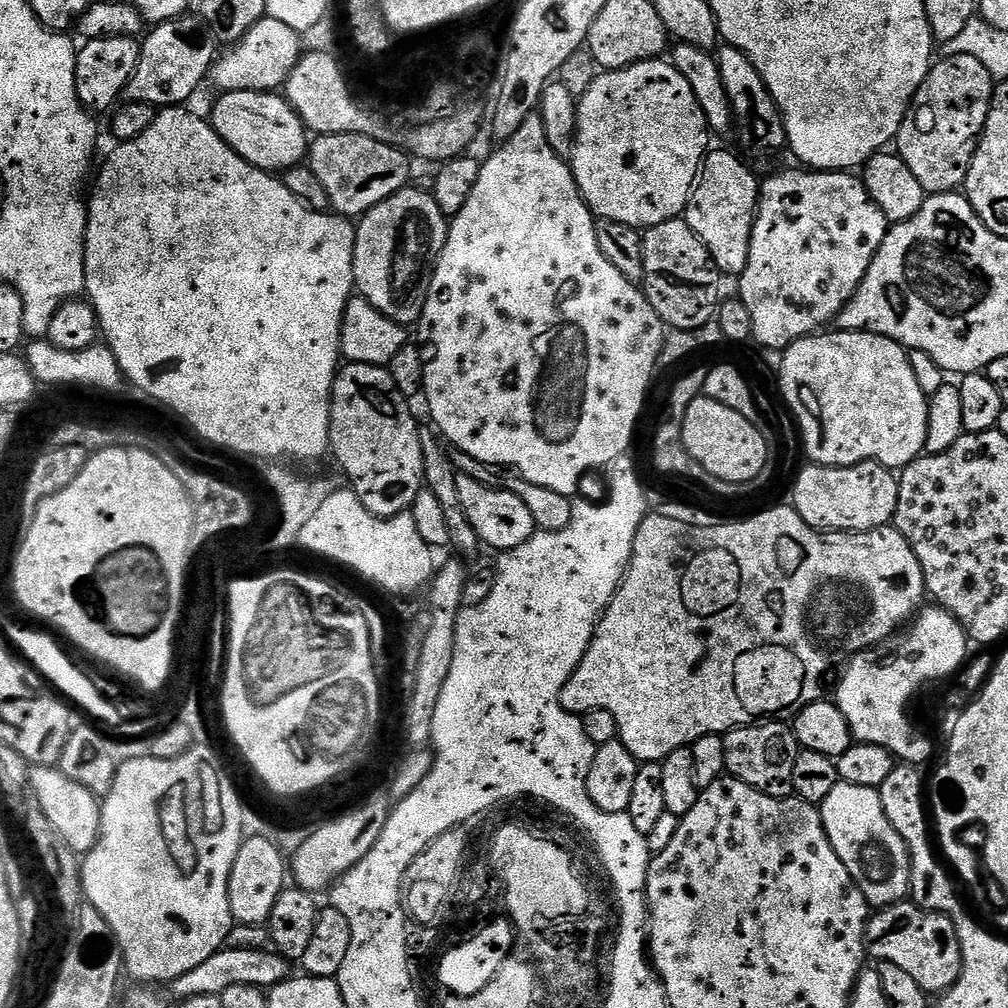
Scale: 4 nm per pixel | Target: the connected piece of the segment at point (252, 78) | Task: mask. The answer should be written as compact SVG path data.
M264 15L248 33L227 49L228 52L213 63L210 84L217 93L225 92L276 92L288 82L288 75L302 55L301 33L290 30L286 22Z

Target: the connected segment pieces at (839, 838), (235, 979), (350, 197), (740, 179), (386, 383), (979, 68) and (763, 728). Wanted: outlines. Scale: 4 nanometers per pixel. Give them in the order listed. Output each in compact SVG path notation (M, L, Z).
M843 782L834 786L830 794L818 805L820 817L824 823L826 834L846 870L850 870L850 878L858 886L873 909L879 910L890 904L901 903L909 895L912 887L912 859L908 853L908 847L903 838L890 826L890 818L886 818L886 810L882 810L882 798L879 791L866 786L850 786Z
M225 946L216 952L206 962L194 966L194 970L186 970L186 974L179 976L177 980L171 981L171 995L177 1001L183 1002L191 996L218 996L230 986L258 986L269 989L283 980L289 979L289 961L275 950L263 952L260 948L232 948Z
M355 132L329 136L320 134L311 141L310 167L326 189L333 213L359 218L384 200L389 200L409 183L409 157L399 147L391 148L382 141L375 136L358 136Z
M714 148L705 155L704 163L700 165L682 218L706 246L716 271L725 277L739 278L750 258L750 238L760 201L761 181L756 180L755 174L739 160L741 157L735 151Z
M345 363L332 383L328 446L331 455L336 455L341 470L348 475L347 483L352 493L375 516L397 516L399 512L409 511L414 498L425 487L420 428L408 404L409 401L396 389L384 366Z
M945 55L943 59L937 59L933 63L922 86L916 91L916 97L912 99L894 141L895 155L900 156L906 166L910 166L914 178L918 178L918 186L922 186L928 194L955 192L963 185L986 126L994 91L992 75L986 70L986 66L982 66L982 62L969 56Z
M757 722L733 728L723 733L726 746L727 775L733 780L746 782L754 790L779 800L787 800L793 795L792 775L798 745L796 735L784 722Z

